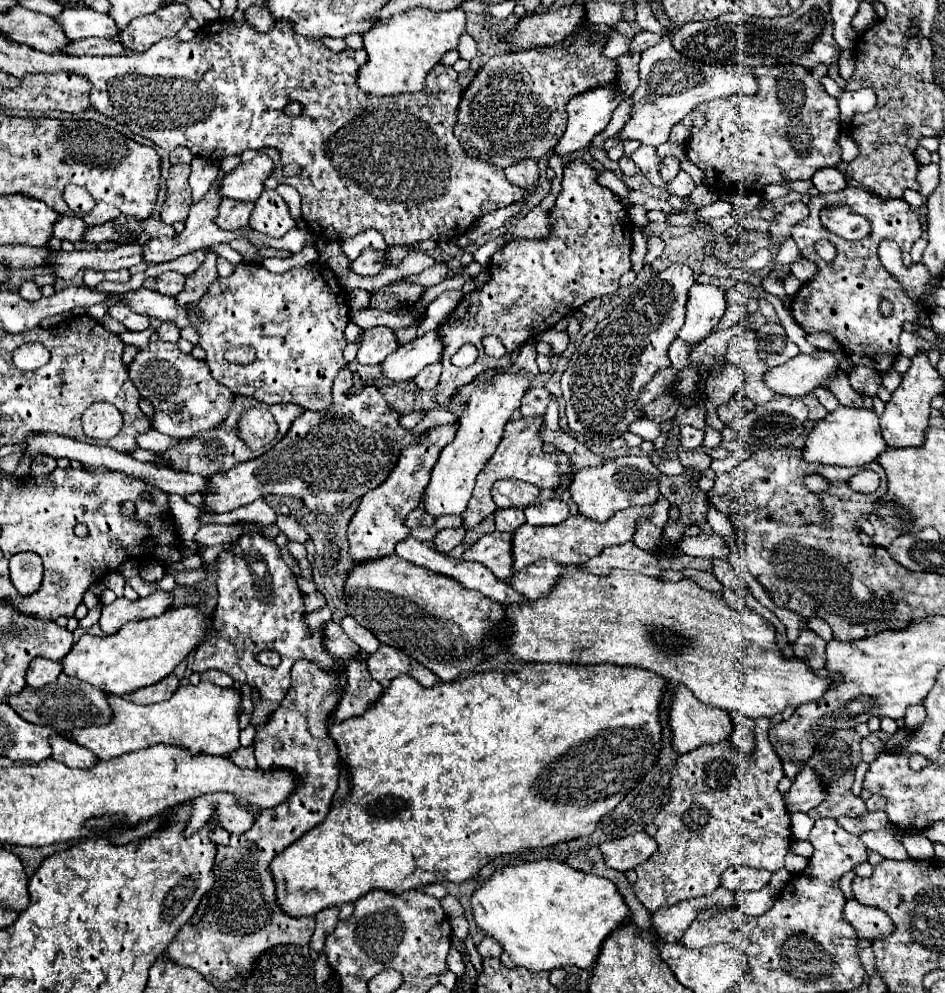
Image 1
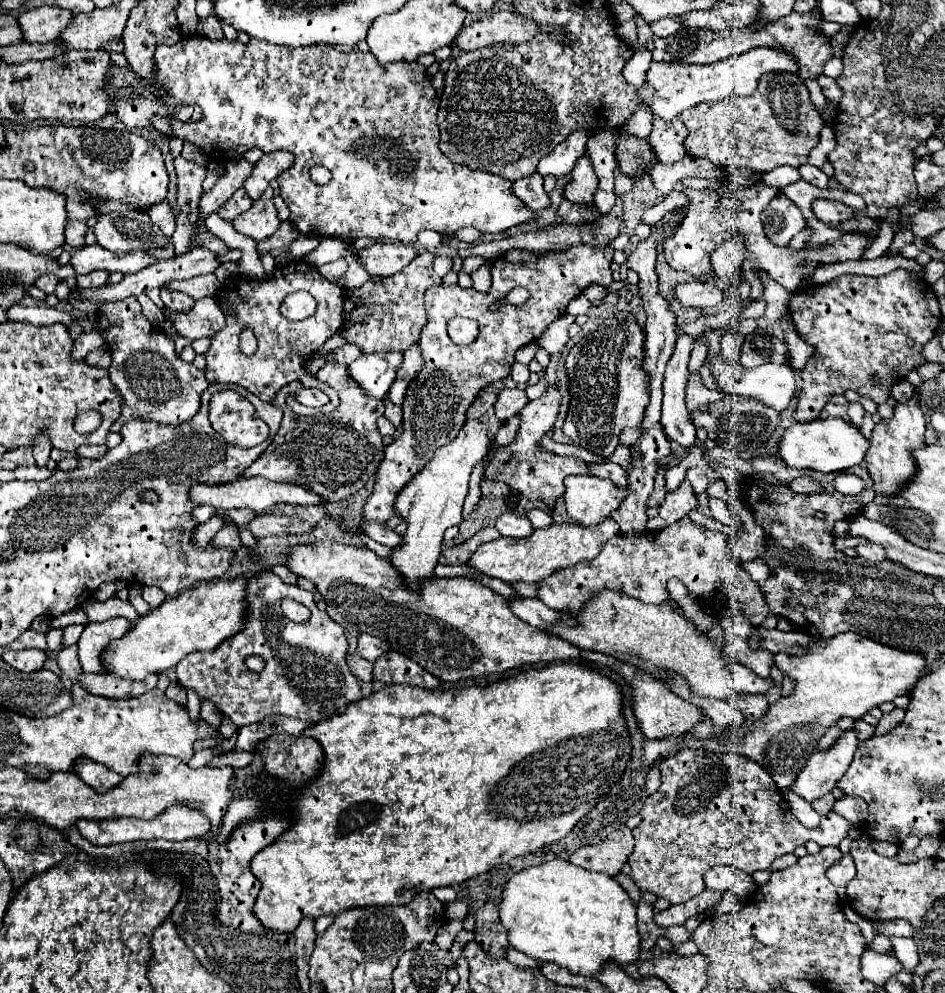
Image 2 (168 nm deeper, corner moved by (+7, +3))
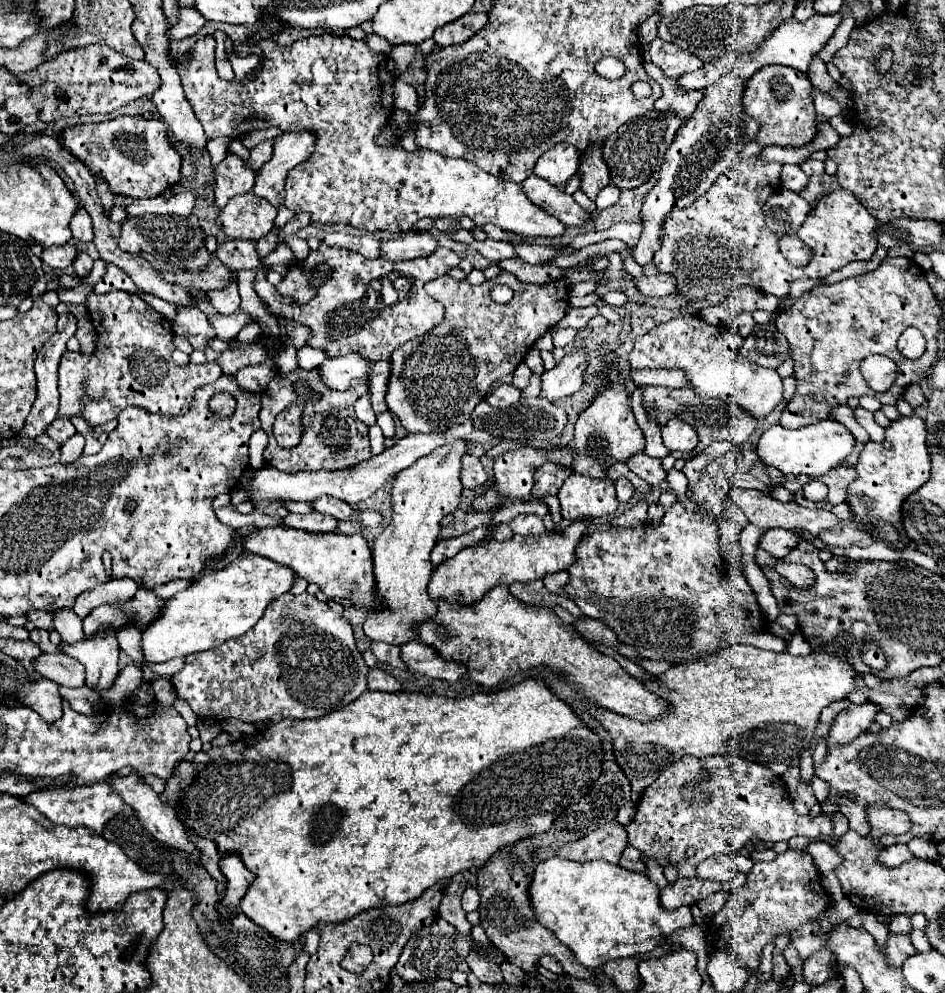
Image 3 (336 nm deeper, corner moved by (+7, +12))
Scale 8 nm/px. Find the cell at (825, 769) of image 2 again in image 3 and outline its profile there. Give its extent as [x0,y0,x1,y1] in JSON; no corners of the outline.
[827,704,879,748]

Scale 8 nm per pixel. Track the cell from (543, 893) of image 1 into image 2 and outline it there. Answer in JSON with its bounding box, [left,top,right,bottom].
[499,859,641,977]

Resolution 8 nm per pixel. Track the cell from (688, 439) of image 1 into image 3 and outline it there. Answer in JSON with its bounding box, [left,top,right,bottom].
[661,416,699,450]

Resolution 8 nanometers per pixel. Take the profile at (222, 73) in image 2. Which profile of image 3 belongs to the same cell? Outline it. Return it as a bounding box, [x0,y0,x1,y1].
[177,34,565,238]

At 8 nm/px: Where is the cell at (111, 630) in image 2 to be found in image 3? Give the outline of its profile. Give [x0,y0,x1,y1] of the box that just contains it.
[59,628,119,688]

